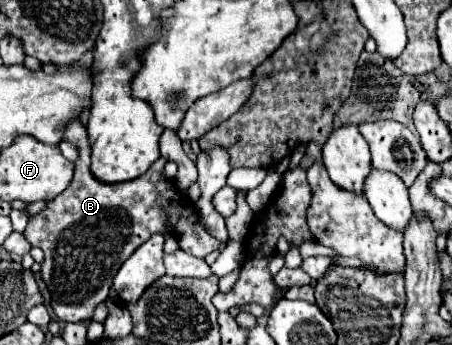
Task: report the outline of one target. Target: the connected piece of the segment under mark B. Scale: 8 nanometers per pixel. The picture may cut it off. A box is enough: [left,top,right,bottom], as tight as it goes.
[24,119,220,321]

